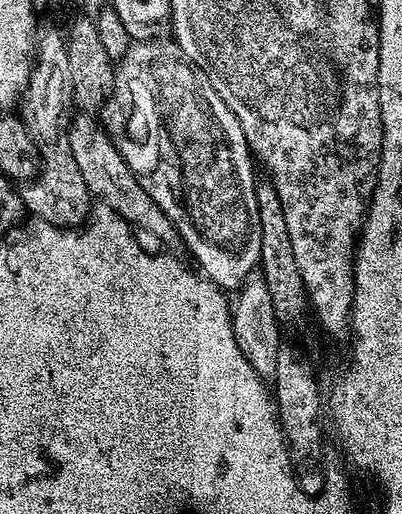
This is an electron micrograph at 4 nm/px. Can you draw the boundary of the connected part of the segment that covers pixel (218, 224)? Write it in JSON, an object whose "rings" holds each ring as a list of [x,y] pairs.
{"rings":[[[173,40],[132,43],[116,67],[108,106],[109,136],[121,153],[121,159],[131,168],[135,180],[139,180],[155,204],[159,204],[173,221],[180,241],[189,245],[197,260],[200,273],[222,290],[236,291],[258,269],[261,229],[257,207],[258,179],[253,178],[255,158],[235,112],[227,108],[223,96],[219,96],[204,70],[187,58]]]}

